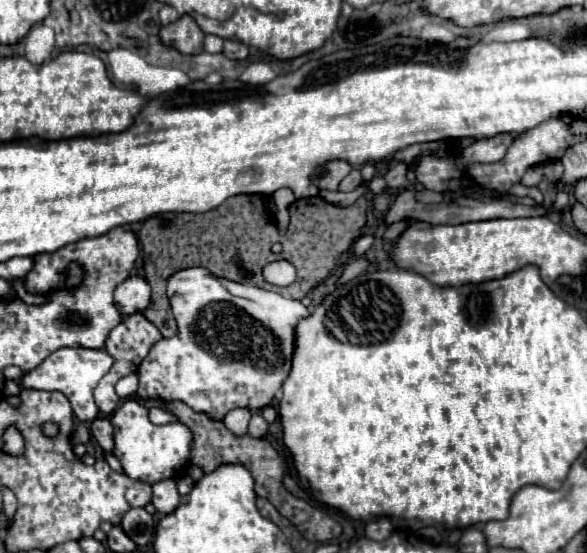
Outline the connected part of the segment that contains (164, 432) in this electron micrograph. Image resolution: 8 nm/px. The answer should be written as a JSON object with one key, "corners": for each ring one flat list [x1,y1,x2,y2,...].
{"corners":[[127,399,123,405,119,405,117,411,111,415,111,423,115,429,113,453,131,479,157,483,161,479,181,475,189,465,189,445,193,435,183,423,169,423,163,427,153,425,147,417,147,409,135,399]]}

